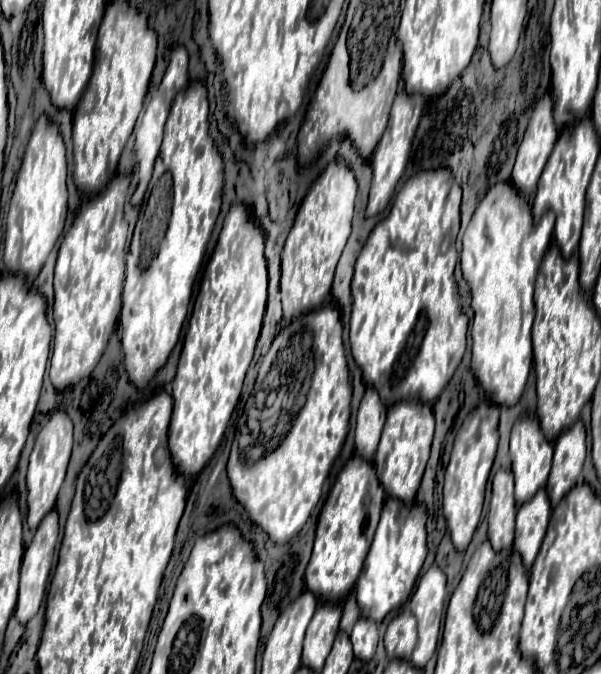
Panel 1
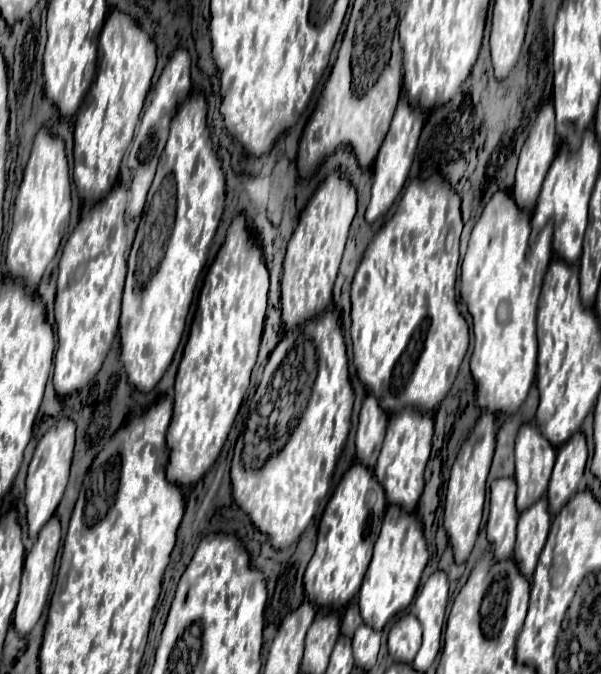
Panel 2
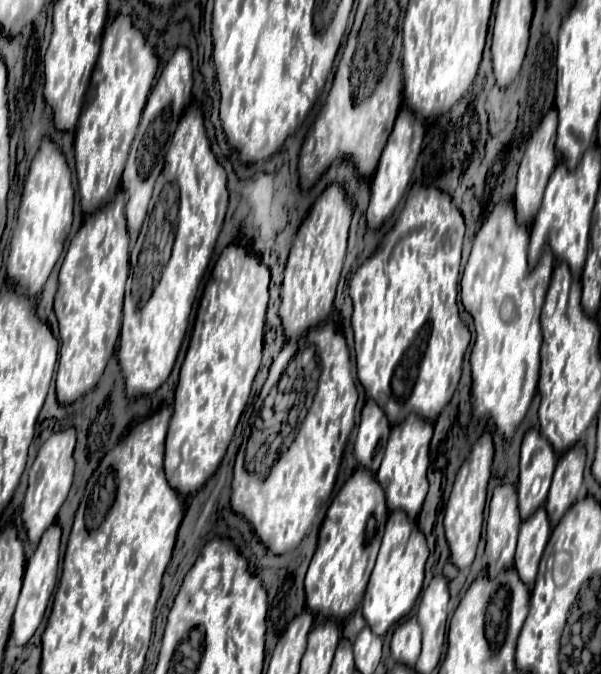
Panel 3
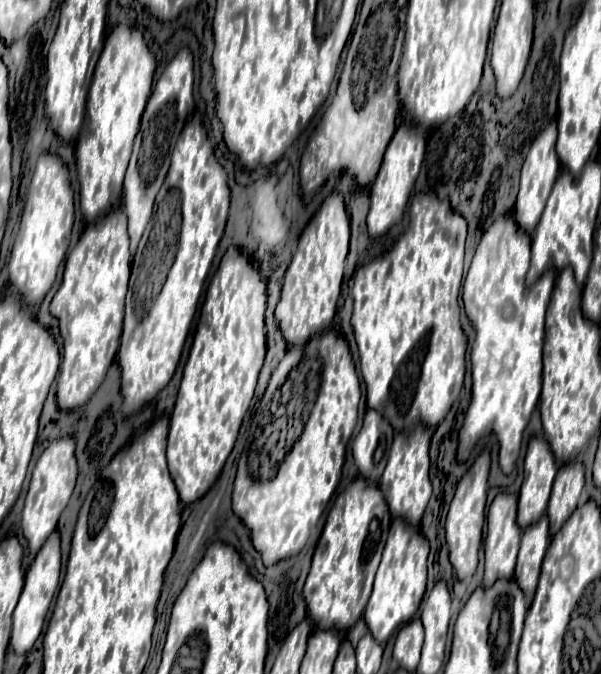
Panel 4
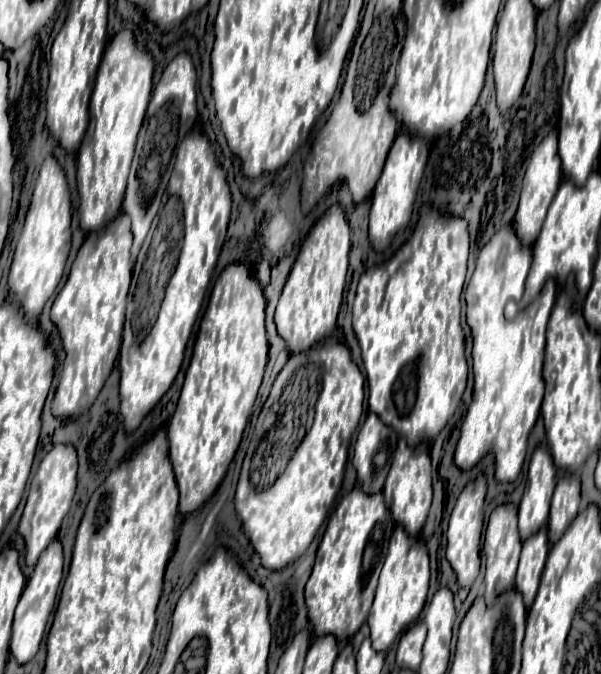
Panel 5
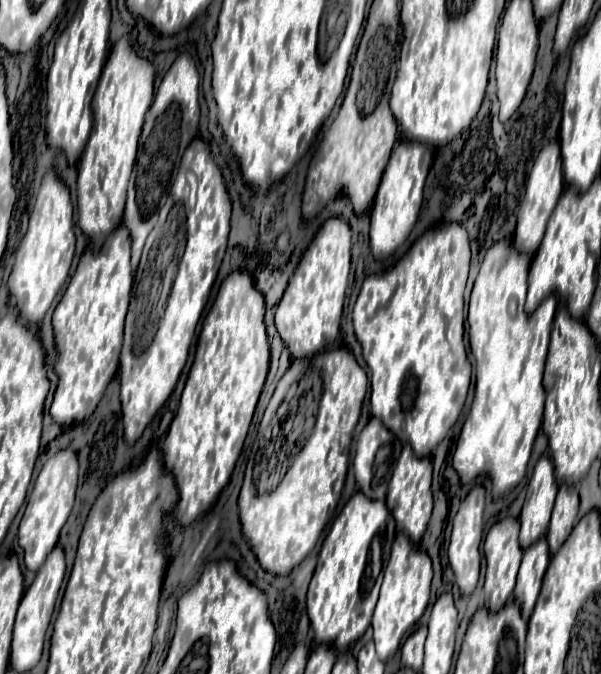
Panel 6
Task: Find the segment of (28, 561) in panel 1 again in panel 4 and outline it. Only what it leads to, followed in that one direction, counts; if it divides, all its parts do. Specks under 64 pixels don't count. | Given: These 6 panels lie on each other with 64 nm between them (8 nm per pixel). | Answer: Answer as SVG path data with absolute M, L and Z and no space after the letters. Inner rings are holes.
M54 532L54 536L50 536L50 540L46 540L46 544L42 546L42 552L38 552L34 562L30 564L30 568L26 572L22 596L19 597L16 610L12 615L13 626L9 649L15 653L24 654L24 652L28 652L32 648L32 644L36 642L36 638L40 636L46 612L48 612L50 602L54 598L54 592L58 588L58 578L60 578L60 534Z

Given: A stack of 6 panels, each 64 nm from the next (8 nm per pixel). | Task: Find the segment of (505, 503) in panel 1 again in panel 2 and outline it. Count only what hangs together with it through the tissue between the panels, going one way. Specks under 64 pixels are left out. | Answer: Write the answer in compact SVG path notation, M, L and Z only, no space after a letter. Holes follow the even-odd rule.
M496 478L490 486L490 516L488 516L488 542L494 546L496 560L510 558L516 538L516 482L514 478Z

